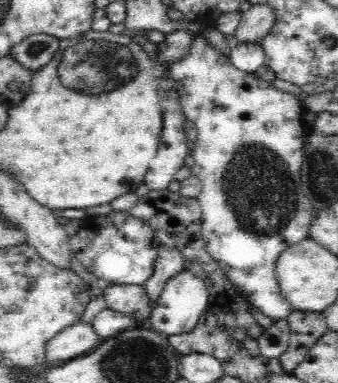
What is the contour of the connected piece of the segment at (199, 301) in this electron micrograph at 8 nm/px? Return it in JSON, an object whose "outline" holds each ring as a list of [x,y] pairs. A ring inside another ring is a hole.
{"outline":[[[187,270],[176,272],[172,278],[169,278],[163,292],[161,292],[159,302],[152,310],[152,315],[147,325],[150,328],[155,328],[156,333],[161,333],[165,336],[189,333],[199,322],[199,318],[206,310],[207,304],[208,289],[204,280],[197,278]]]}

